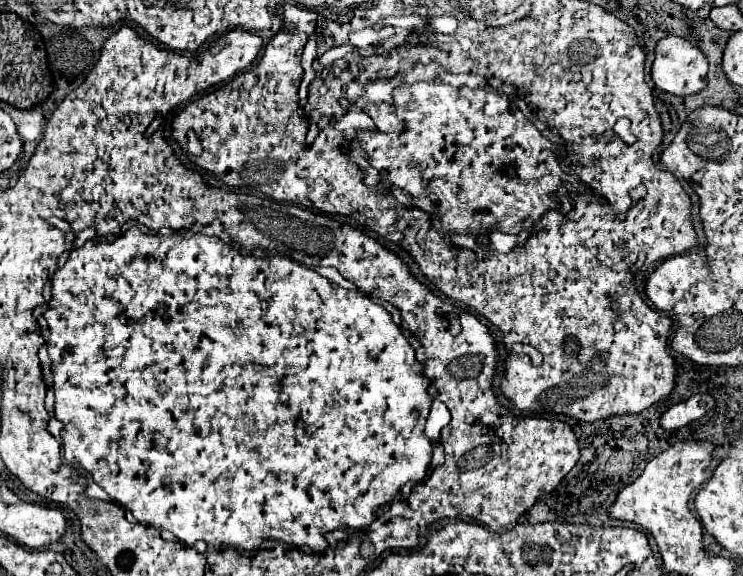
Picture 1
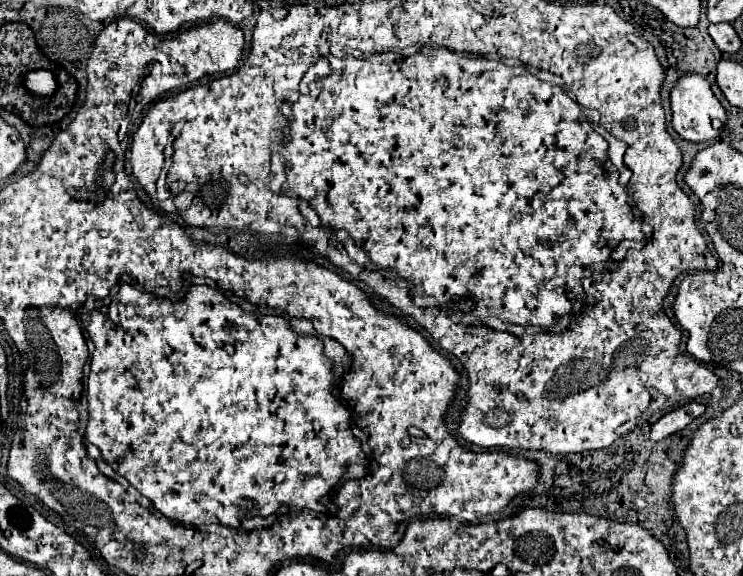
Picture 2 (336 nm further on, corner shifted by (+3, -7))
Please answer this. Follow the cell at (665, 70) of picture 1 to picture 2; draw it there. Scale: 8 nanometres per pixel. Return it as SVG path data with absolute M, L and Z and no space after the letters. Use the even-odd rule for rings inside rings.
M687 74L677 82L677 86L671 90L671 110L673 110L671 126L687 142L711 142L719 138L727 124L725 108L711 92L709 82L699 74Z

